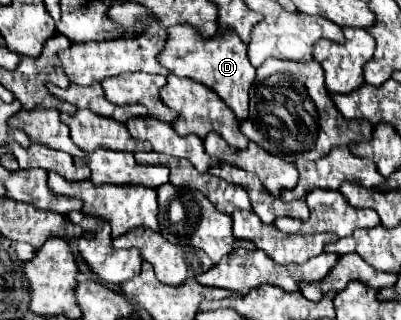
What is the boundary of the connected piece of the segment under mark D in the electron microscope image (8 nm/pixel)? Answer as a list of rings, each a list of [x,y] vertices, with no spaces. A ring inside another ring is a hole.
[[[170,26],[166,48],[158,60],[172,74],[194,78],[212,88],[228,104],[238,120],[248,118],[248,90],[256,78],[256,68],[246,56],[246,44],[234,34],[234,30],[226,30],[226,34],[216,34],[212,38],[198,38],[190,26]]]

